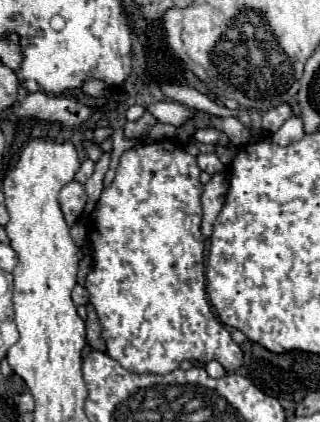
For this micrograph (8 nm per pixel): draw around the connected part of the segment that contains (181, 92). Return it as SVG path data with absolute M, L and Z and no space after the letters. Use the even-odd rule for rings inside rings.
M164 82L164 84L160 86L160 90L162 90L170 100L180 102L180 104L188 106L190 110L208 112L208 114L214 114L214 116L236 116L236 110L228 110L226 106L218 106L218 104L212 102L208 96L204 96L202 92L198 92L196 88Z

